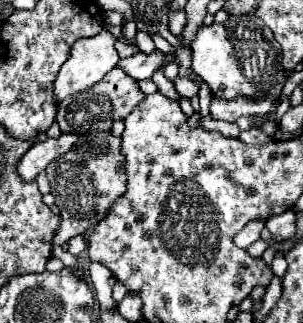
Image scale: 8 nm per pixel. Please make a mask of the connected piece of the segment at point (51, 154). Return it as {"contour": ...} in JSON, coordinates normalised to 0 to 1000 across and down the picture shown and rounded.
{"contour":[[[205,415],[198,427],[172,433],[145,433],[145,440],[119,440],[66,495],[59,508],[59,539],[73,545],[73,557],[106,563],[119,551],[125,533],[139,533],[172,495],[185,495],[191,483],[205,483],[211,471],[224,471],[244,440],[257,433],[251,415]]]}

